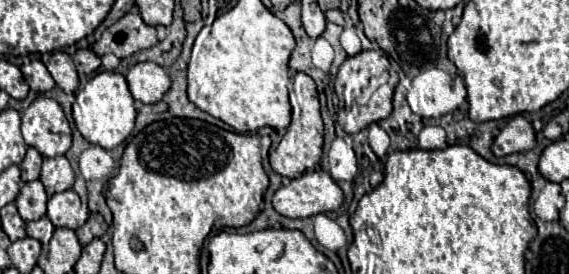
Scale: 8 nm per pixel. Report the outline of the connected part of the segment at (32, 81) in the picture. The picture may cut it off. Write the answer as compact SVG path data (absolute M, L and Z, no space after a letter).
M30 61L28 64L21 66L20 69L28 86L30 86L30 90L44 94L44 92L54 88L54 78L50 76L48 68L42 64L42 61Z

